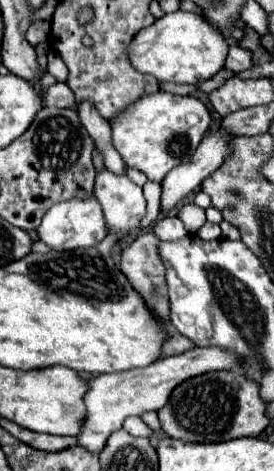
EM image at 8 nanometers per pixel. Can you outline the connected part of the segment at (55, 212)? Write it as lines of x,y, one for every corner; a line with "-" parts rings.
95,198
69,200
69,202
59,202
47,210
41,226
37,228
37,236
51,250
77,250
77,248
91,248
99,244
107,236
107,226
101,206
97,204

